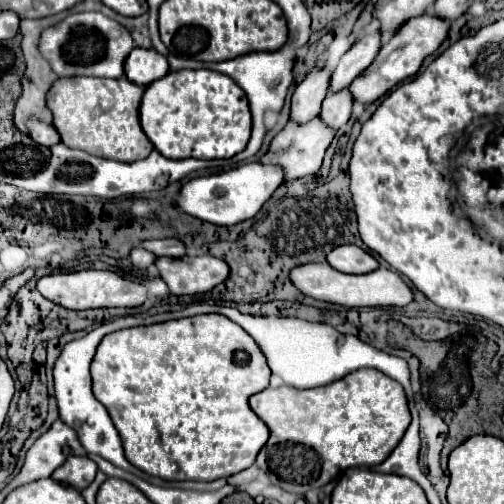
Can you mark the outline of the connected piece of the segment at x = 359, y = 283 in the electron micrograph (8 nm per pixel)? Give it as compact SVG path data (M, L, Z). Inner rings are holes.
M308 263L296 267L290 273L292 283L308 297L318 301L328 301L347 308L399 306L404 307L412 301L412 291L406 287L402 277L388 269L376 269L366 275L346 275L332 269L328 263Z

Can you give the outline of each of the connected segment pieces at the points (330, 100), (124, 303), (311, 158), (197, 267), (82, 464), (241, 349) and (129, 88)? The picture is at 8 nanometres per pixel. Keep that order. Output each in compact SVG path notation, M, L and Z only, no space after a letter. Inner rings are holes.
M342 89L334 95L326 95L324 103L322 103L322 111L320 111L320 119L334 131L338 131L348 119L350 119L350 111L352 111L352 95L348 89Z
M78 271L78 273L60 273L38 279L38 291L66 309L98 309L98 307L138 307L144 303L144 285L128 281L114 271Z
M314 117L310 123L306 125L296 125L296 123L286 123L286 127L272 139L270 149L266 155L262 155L258 159L258 163L264 165L280 165L284 171L284 181L292 181L292 179L300 179L306 175L314 175L318 173L324 153L330 145L334 137L334 131L330 131L318 117Z
M200 255L200 257L158 257L156 267L166 281L170 293L174 295L196 295L214 289L224 283L230 275L230 267L226 261Z
M70 457L66 459L66 463L62 467L58 467L54 471L54 479L66 485L76 487L78 491L82 491L86 485L90 485L94 481L98 473L98 467L92 459L88 457Z
M196 315L196 317L169 320L166 323L148 325L148 327L134 327L134 329L122 329L116 333L108 333L100 341L98 351L94 355L94 361L92 361L94 397L110 413L114 427L118 429L118 433L122 437L126 459L132 465L138 465L148 475L154 475L154 477L160 477L166 481L188 481L188 479L192 479L192 481L214 481L214 479L230 477L230 475L236 475L236 473L248 469L256 461L256 455L260 453L260 449L266 445L266 441L270 437L266 423L262 423L258 419L258 415L254 415L254 411L248 405L248 399L250 399L250 395L264 391L268 387L268 379L270 379L270 367L266 363L266 357L258 349L258 343L242 327L238 327L236 323L232 323L230 319L226 319L222 315Z
M126 77L58 79L48 91L48 107L54 115L54 125L58 127L64 145L96 157L132 163L146 159L154 149L154 145L140 129L138 109L142 93L144 87L130 83Z

